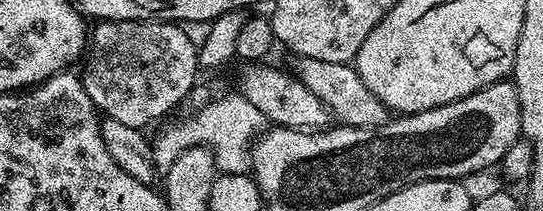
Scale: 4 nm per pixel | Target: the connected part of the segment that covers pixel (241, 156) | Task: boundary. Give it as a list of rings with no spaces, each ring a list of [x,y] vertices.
[[[240,93],[228,95],[220,99],[211,100],[209,105],[203,105],[194,111],[194,115],[177,123],[176,127],[166,128],[152,143],[154,151],[154,165],[159,174],[164,175],[168,167],[172,167],[176,157],[193,146],[209,148],[214,154],[215,166],[224,173],[242,174],[250,167],[249,147],[261,130],[264,120],[246,97]]]

